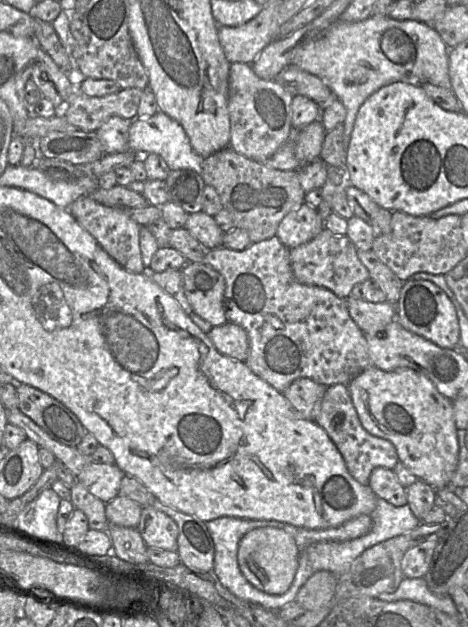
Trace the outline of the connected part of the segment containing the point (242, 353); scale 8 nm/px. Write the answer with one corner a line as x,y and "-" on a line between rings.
228,321
222,326
214,326
207,335
221,354
243,362
247,360
249,338
241,326

